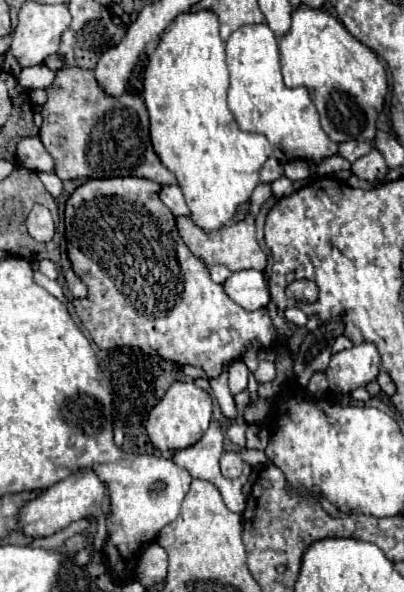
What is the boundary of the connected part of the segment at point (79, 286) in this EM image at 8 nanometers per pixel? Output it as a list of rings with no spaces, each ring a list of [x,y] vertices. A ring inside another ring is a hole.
[[[65,271],[65,281],[67,281],[67,289],[73,293],[73,297],[85,297],[87,295],[85,283],[73,271]]]

